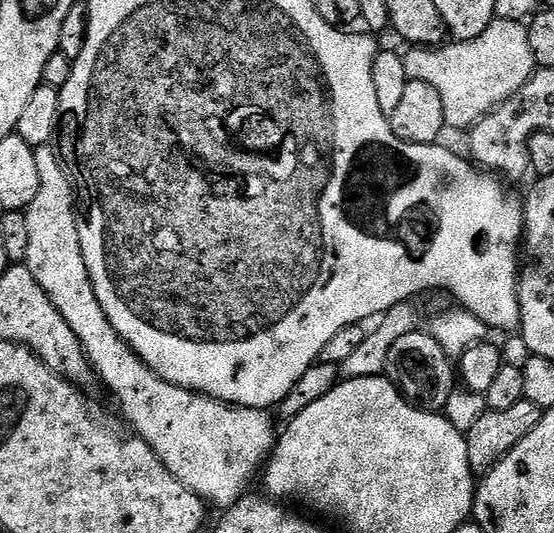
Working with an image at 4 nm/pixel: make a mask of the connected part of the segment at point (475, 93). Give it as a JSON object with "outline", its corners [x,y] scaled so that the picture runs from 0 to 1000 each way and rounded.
{"outline":[[[894,34],[870,64],[850,75],[805,79],[796,86],[740,86],[731,94],[726,114],[735,144],[773,154],[773,161],[787,167],[794,191],[801,191],[801,221],[814,242],[847,242],[868,218],[915,188],[968,133],[951,47],[933,38]]]}

